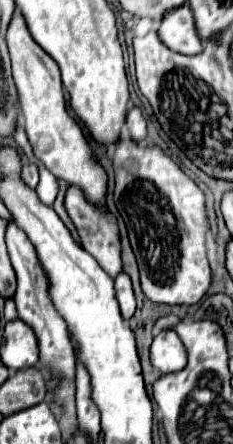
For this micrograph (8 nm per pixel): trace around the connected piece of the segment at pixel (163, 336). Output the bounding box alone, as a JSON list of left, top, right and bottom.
[150,330,186,374]

